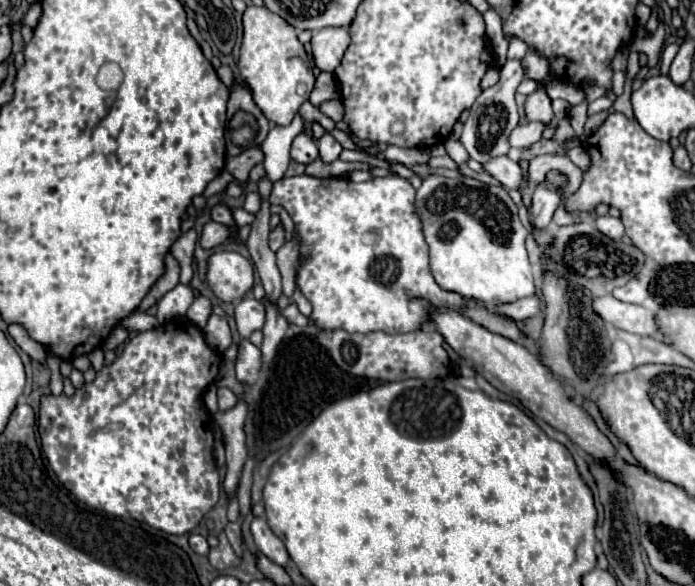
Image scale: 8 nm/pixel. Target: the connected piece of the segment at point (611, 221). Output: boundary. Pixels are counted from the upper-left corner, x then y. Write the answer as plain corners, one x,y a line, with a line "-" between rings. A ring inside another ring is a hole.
597,216
595,226
597,226
597,230
601,230
605,236
609,236
613,240
621,240
621,236
625,232
621,220
613,218
613,216

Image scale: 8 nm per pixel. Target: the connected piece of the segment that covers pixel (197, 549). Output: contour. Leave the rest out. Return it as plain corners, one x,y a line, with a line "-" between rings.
191,534
191,536
189,536
189,546
191,546
191,550
193,550
195,554
199,554
199,556
205,556
205,554
209,552
207,540
205,540
203,536
199,536
199,534

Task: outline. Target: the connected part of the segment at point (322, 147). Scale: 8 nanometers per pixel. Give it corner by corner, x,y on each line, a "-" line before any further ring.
325,132
325,134
319,138
317,146
319,146
319,156
323,158
323,162
333,162
333,160
337,160
339,154
341,154
341,150
343,150
343,146
341,146
329,132

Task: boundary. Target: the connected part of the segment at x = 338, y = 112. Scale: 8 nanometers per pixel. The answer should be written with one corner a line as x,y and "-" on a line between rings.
329,100
329,102
323,102
319,110
321,110
325,116
329,116
333,122
343,120
343,114
345,114
345,108
343,108
343,102
341,102
341,100

